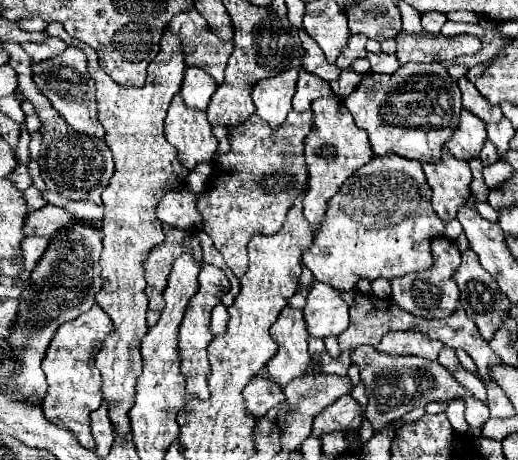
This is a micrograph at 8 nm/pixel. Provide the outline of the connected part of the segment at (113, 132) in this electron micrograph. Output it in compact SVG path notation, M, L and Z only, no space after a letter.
M61 22L49 24L45 34L57 36L87 54L87 72L97 88L95 98L99 108L99 122L105 128L105 142L113 152L115 160L115 174L103 192L103 252L99 262L103 268L103 288L97 294L97 304L109 314L113 322L113 332L111 338L105 338L103 348L97 352L95 364L103 376L103 396L109 404L109 418L113 424L115 440L125 442L131 434L129 410L135 404L135 386L143 366L139 342L147 332L143 262L151 246L163 242L161 222L155 216L155 206L167 192L179 190L189 174L185 166L179 166L179 160L175 158L175 148L163 136L163 120L167 116L167 108L183 82L183 48L179 38L175 38L173 34L169 36L165 32L161 38L161 52L147 68L147 84L141 90L131 90L111 80L111 76L107 76L99 68L95 50L69 36L63 30Z

